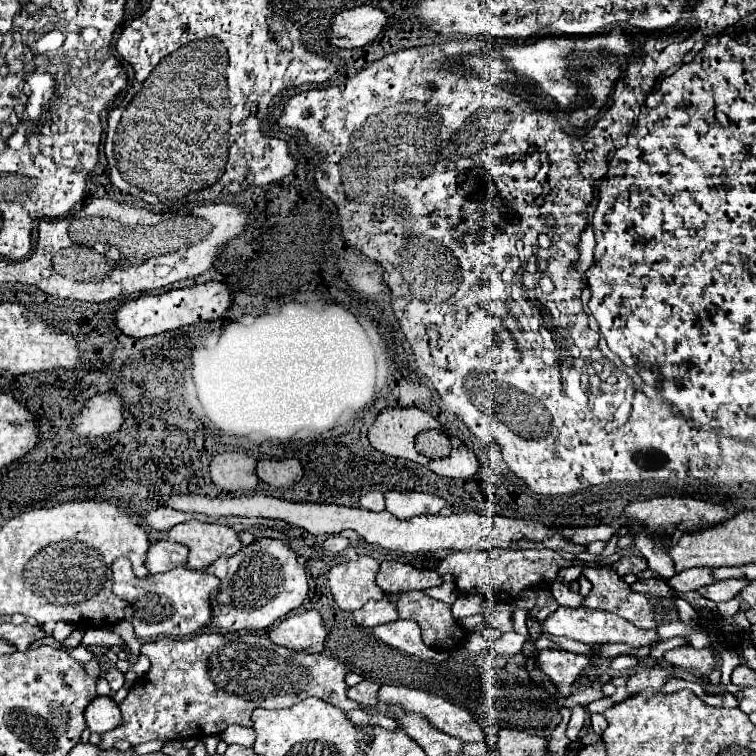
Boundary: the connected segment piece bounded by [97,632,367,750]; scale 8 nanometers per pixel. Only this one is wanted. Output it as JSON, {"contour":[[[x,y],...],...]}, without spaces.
{"contour":[[[249,632],[249,634],[201,634],[189,640],[179,638],[159,638],[153,642],[145,642],[141,646],[141,654],[151,660],[151,668],[145,676],[137,678],[131,686],[127,698],[119,704],[123,722],[111,730],[101,734],[99,750],[113,748],[115,742],[127,740],[131,746],[151,742],[151,740],[185,740],[195,738],[201,740],[203,736],[221,734],[227,726],[251,726],[251,712],[259,706],[263,708],[291,708],[305,698],[321,698],[331,702],[343,712],[349,710],[365,710],[367,706],[347,698],[347,684],[345,684],[345,666],[339,660],[333,660],[323,654],[307,654],[307,652],[291,652],[287,648],[279,648],[271,644],[265,632]]]}

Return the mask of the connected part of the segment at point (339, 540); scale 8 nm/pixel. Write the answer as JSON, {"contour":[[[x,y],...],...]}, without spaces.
{"contour":[[[329,536],[327,540],[325,540],[325,548],[327,550],[333,550],[333,552],[339,552],[339,550],[343,550],[343,548],[347,548],[347,544],[349,544],[349,540],[347,538],[343,538],[343,536]]]}

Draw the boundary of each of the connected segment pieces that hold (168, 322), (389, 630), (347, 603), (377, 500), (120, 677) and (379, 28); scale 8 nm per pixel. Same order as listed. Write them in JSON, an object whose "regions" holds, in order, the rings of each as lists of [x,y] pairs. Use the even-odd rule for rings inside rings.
{"regions":[[[[205,282],[189,288],[179,288],[179,290],[169,290],[159,296],[137,296],[131,300],[125,300],[117,312],[115,312],[115,326],[131,338],[145,338],[145,336],[155,336],[159,332],[167,330],[177,330],[189,324],[197,322],[211,322],[221,318],[221,314],[231,306],[231,288],[223,282]]],[[[395,620],[389,624],[379,624],[377,628],[373,628],[373,634],[385,642],[387,646],[393,646],[405,654],[413,654],[421,660],[435,660],[435,662],[447,662],[449,654],[447,652],[439,652],[439,650],[431,650],[423,644],[421,640],[421,632],[419,632],[419,624],[415,620]]],[[[359,556],[355,562],[337,564],[329,570],[329,588],[335,604],[353,612],[365,606],[371,598],[383,598],[383,590],[375,584],[379,564],[371,556]]],[[[377,490],[367,492],[365,496],[361,496],[361,508],[373,510],[373,512],[383,512],[385,510],[385,498],[383,498],[383,494],[377,492]]],[[[109,668],[107,674],[105,674],[105,680],[109,682],[111,690],[117,692],[117,690],[123,686],[123,682],[125,682],[125,674],[123,674],[119,668]]],[[[373,6],[343,10],[331,18],[329,44],[337,48],[361,48],[375,40],[387,26],[387,14]]]]}

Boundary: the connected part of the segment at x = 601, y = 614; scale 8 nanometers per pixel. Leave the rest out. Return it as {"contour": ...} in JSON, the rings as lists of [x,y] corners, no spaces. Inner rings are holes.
{"contour":[[[559,606],[545,622],[543,622],[543,630],[547,634],[553,636],[565,636],[577,642],[585,642],[585,644],[607,644],[607,642],[623,642],[629,646],[645,646],[645,644],[655,644],[659,642],[659,636],[655,630],[641,630],[635,628],[633,624],[627,624],[627,620],[623,620],[621,616],[613,616],[607,610],[589,610],[589,608],[567,608],[567,606]]]}

